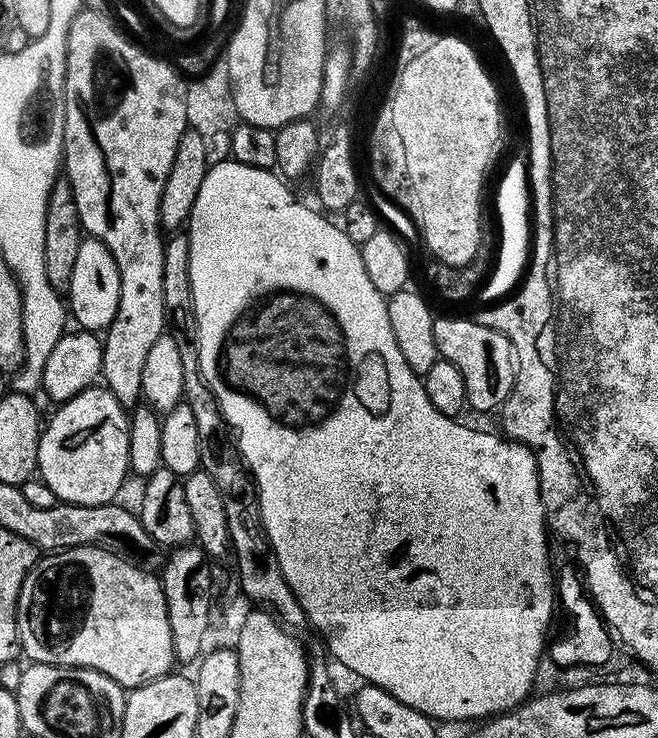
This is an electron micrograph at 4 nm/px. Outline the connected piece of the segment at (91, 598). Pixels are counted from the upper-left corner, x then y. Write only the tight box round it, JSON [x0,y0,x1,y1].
[16,548,177,690]

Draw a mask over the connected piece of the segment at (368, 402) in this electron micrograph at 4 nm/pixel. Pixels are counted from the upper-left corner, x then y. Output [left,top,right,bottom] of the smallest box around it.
[186,158,558,722]

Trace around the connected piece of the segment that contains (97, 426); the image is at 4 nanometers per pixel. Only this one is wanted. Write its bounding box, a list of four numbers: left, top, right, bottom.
[38,386,129,506]

